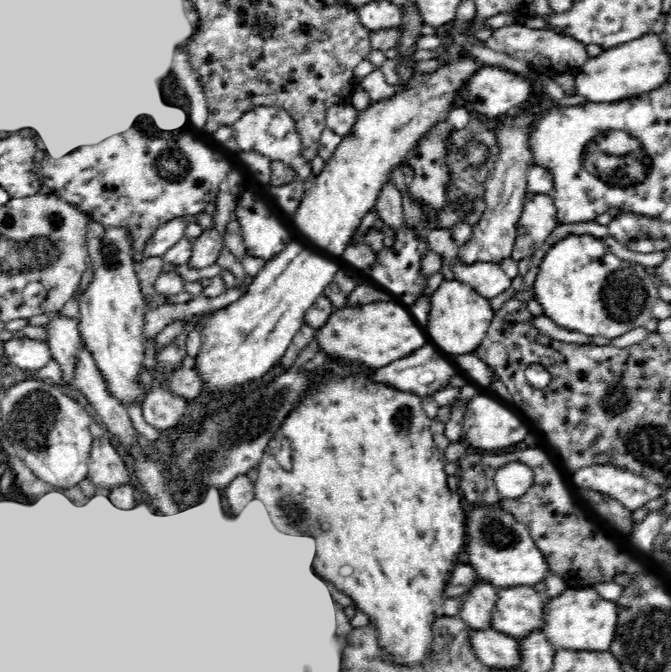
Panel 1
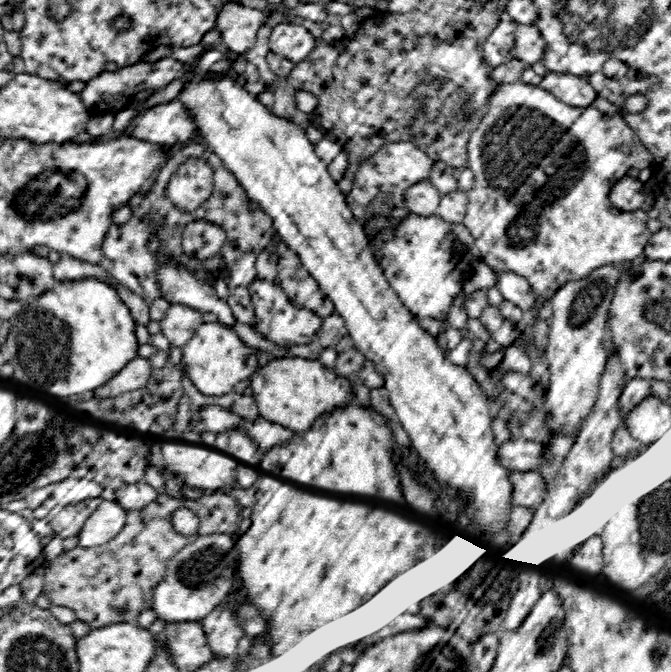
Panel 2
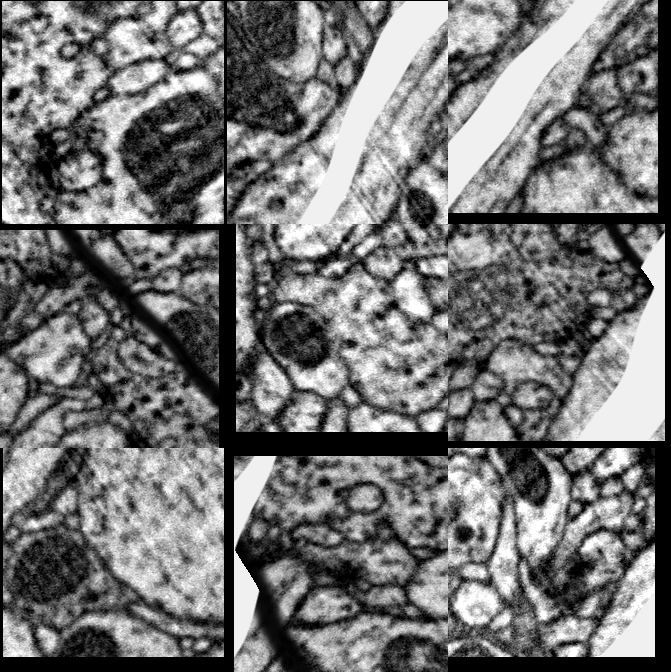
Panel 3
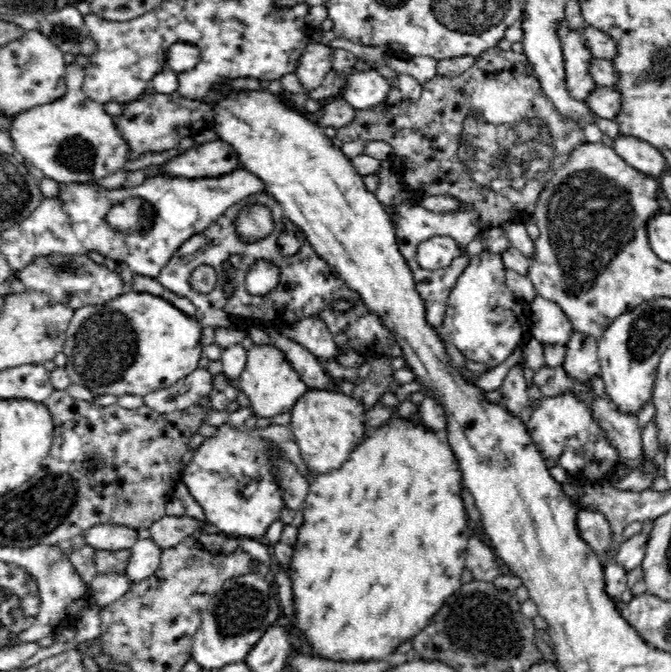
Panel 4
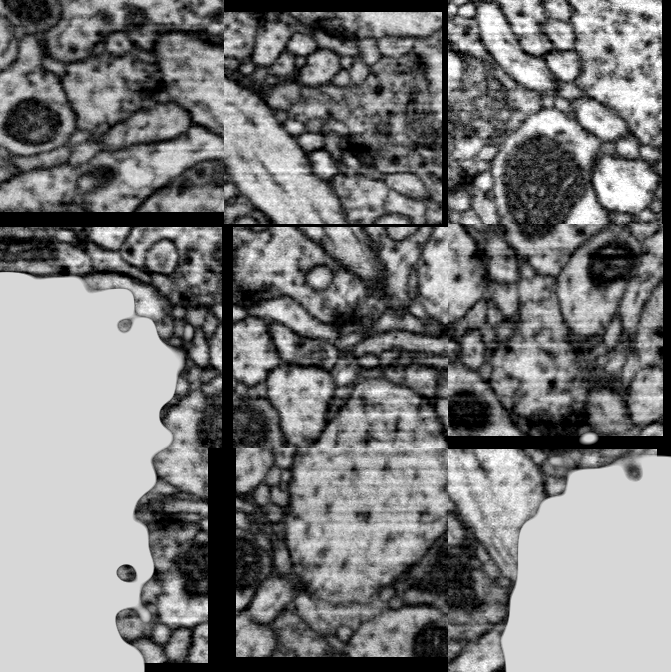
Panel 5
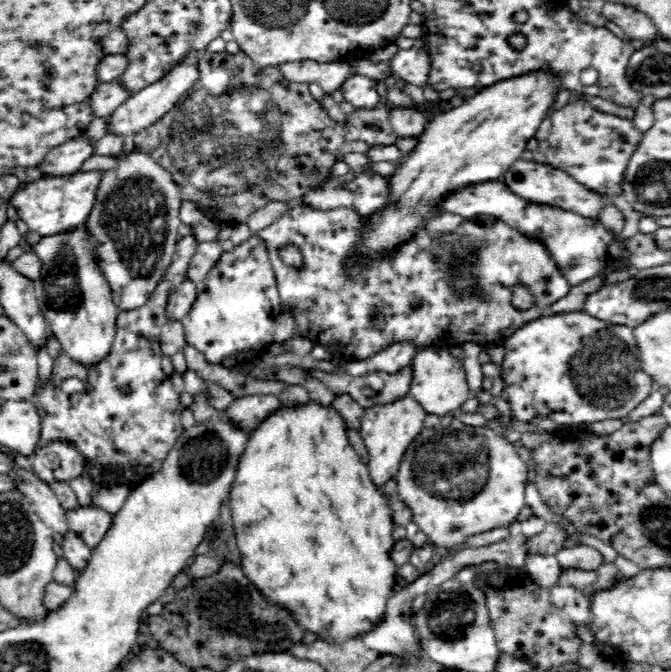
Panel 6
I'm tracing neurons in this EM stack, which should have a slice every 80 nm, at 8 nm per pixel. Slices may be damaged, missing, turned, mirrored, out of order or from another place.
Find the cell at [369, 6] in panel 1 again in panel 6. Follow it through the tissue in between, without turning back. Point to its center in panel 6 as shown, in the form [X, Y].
[361, 92]

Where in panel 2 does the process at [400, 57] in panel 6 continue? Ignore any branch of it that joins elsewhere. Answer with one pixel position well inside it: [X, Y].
[240, 26]

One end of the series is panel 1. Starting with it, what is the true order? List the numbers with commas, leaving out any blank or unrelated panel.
1, 2, 3, 4, 5, 6

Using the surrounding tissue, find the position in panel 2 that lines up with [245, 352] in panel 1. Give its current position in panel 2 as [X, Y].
[436, 419]

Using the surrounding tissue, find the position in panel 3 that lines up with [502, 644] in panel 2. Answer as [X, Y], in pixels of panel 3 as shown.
[25, 637]

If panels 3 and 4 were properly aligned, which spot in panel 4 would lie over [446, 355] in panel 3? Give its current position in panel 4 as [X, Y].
[102, 624]

